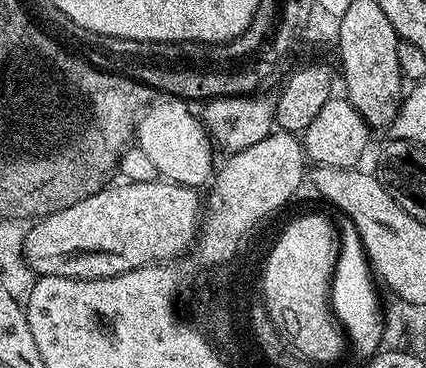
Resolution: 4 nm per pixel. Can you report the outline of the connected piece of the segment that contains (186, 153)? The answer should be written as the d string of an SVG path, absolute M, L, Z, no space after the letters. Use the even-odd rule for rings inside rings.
M154 97L136 119L135 145L147 152L147 157L155 163L158 175L166 182L201 188L205 181L205 185L210 181L214 173L215 147L209 141L200 117L194 111L192 114L189 109L190 103L184 98Z

